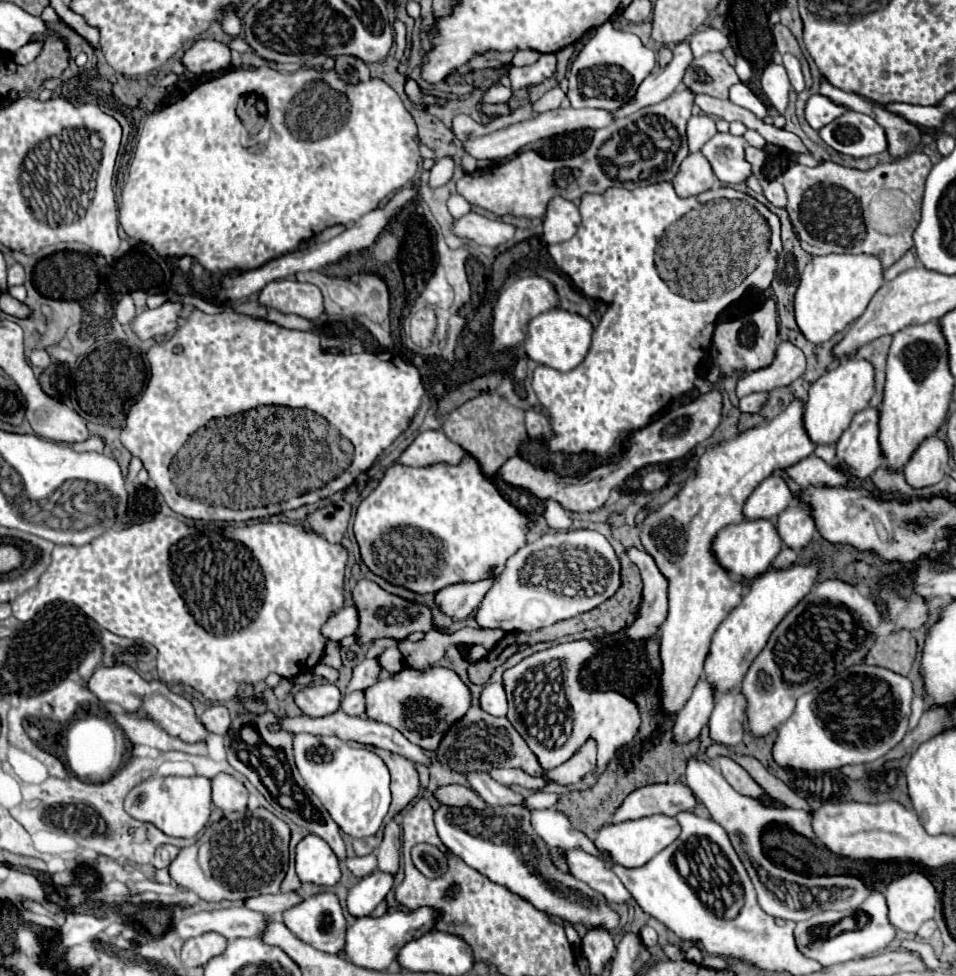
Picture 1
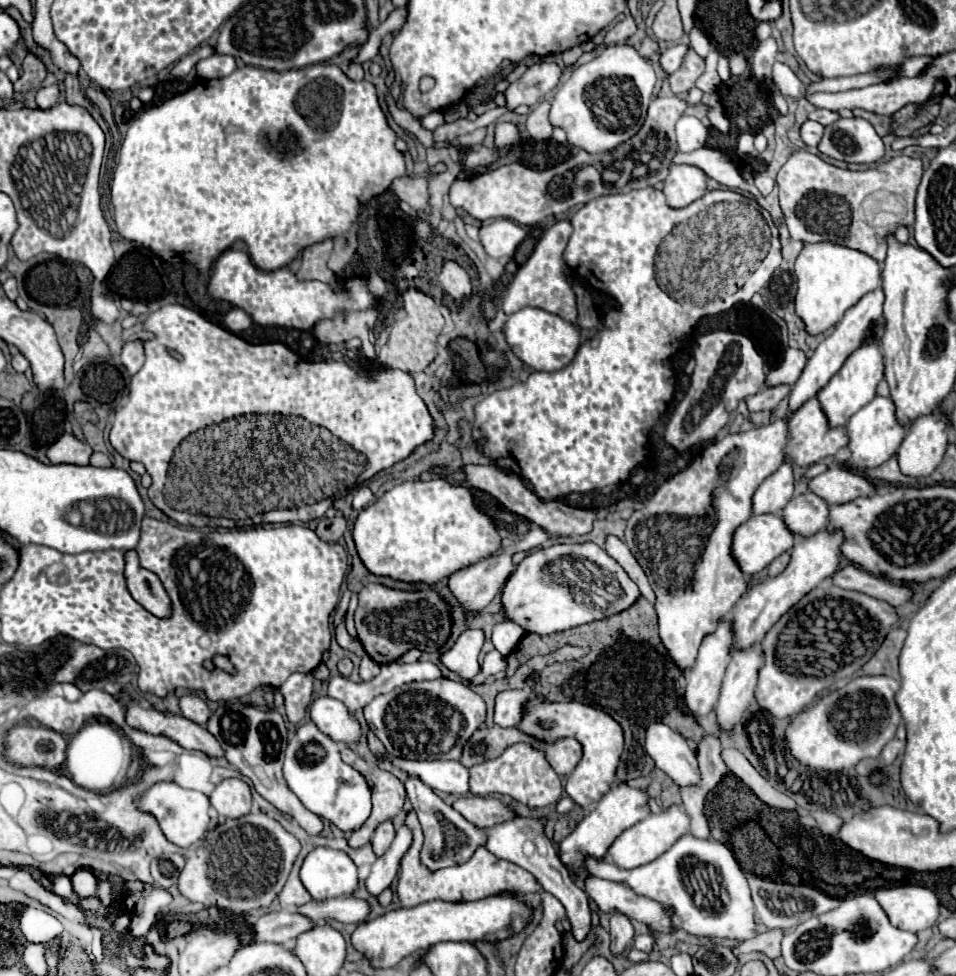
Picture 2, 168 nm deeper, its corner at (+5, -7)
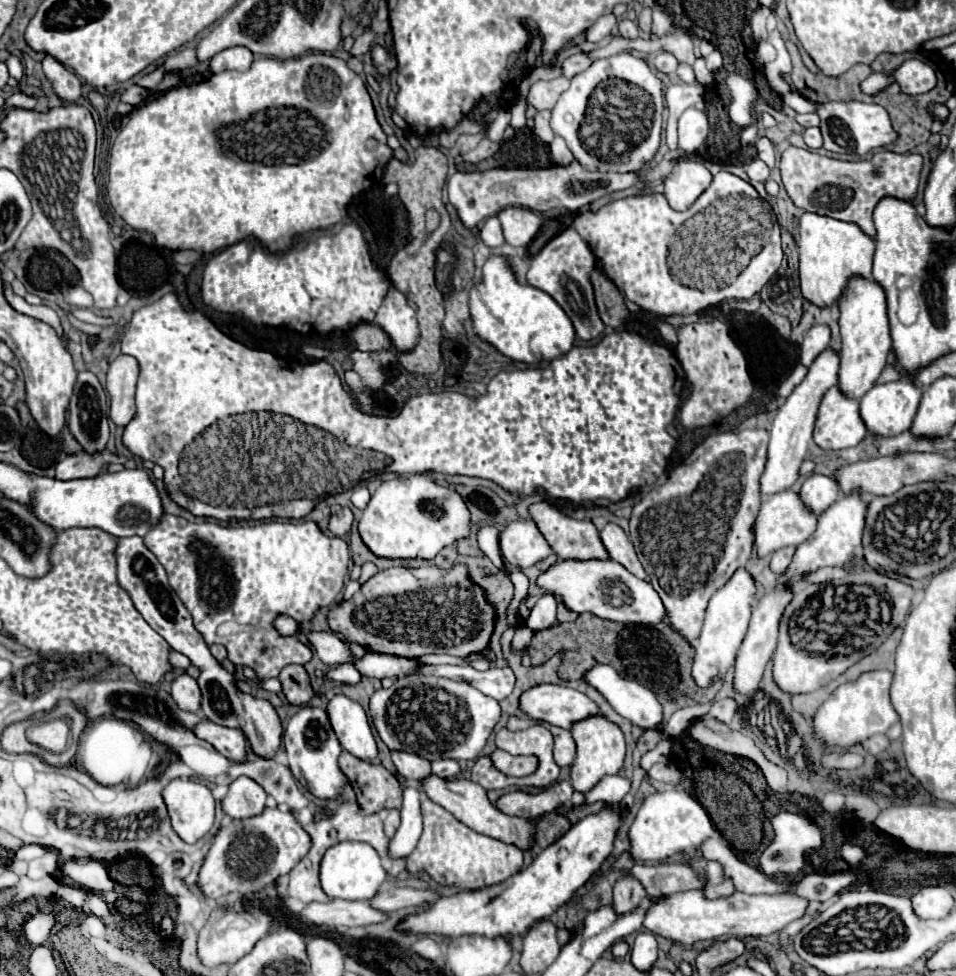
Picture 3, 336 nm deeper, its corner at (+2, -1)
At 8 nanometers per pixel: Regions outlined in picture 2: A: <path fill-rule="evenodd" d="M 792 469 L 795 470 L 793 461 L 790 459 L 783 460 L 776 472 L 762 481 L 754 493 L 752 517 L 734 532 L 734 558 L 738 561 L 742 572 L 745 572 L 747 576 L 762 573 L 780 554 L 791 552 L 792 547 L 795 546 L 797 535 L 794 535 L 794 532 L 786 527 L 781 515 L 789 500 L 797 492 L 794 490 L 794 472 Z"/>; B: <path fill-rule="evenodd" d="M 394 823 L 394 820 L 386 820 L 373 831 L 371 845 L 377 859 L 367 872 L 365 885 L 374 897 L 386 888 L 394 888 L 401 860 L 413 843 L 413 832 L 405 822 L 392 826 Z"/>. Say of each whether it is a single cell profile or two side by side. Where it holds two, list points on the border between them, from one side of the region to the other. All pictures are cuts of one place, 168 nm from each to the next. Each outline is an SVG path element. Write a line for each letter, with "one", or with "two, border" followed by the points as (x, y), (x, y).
A: two, border (753, 514), (774, 512), (780, 514)
B: two, border (397, 826), (389, 846), (377, 856)

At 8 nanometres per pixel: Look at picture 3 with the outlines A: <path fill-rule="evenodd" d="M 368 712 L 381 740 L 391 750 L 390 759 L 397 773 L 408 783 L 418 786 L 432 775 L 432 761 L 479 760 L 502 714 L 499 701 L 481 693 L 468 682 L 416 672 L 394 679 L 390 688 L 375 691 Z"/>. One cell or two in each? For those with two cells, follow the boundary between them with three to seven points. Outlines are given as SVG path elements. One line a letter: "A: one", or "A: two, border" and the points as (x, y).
A: two, border (391, 751), (399, 750), (416, 753), (431, 761)

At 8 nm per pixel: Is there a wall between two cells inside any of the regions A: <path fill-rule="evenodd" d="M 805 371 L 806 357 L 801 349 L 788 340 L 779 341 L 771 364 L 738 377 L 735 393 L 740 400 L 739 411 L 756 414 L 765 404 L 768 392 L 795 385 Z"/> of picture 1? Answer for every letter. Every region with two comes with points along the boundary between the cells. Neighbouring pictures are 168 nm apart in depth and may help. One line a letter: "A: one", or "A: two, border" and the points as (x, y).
A: two, border (767, 392), (751, 392), (740, 400)

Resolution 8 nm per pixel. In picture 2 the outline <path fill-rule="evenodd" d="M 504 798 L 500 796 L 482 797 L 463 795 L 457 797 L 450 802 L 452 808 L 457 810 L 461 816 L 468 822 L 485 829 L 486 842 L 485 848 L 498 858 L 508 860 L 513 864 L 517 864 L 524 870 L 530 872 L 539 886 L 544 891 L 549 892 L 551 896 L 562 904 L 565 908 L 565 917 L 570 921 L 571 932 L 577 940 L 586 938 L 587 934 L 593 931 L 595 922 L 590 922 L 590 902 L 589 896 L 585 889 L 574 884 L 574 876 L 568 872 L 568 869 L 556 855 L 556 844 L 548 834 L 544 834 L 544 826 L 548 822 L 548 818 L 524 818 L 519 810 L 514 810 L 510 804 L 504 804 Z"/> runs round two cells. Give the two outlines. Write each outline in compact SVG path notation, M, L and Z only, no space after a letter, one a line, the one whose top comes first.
M469 794L454 798L450 804L465 820L478 828L486 829L518 815L519 810L514 810L510 804L504 804L502 801L506 800L500 796L483 798Z
M518 813L513 819L502 824L495 824L485 829L486 842L485 848L498 858L508 860L513 864L517 864L524 870L530 872L539 886L544 891L549 892L551 896L562 904L565 908L565 917L570 921L571 932L577 940L586 938L587 934L593 931L595 922L590 922L590 902L589 896L585 889L574 884L574 876L568 872L568 869L556 855L556 844L548 834L544 834L544 826L546 826L548 818L524 818L522 813Z

